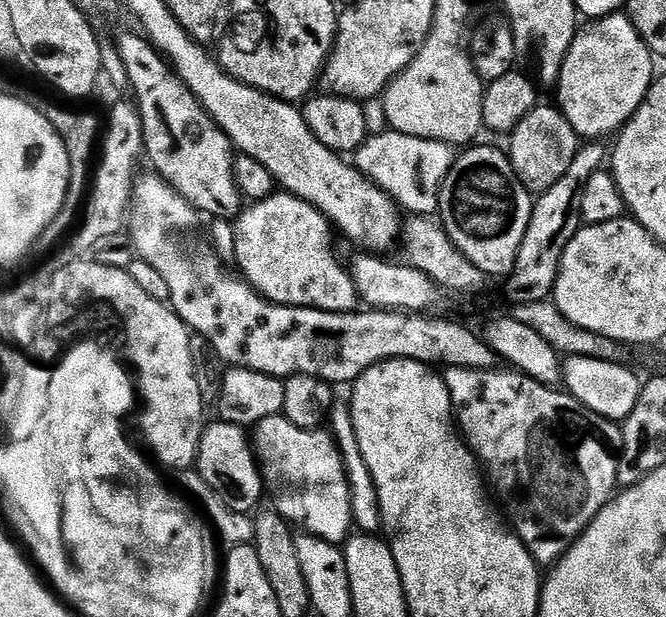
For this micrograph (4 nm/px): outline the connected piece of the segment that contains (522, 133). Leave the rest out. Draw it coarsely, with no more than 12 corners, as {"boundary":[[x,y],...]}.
{"boundary":[[556,106],[533,108],[510,155],[533,194],[549,192],[582,147]]}

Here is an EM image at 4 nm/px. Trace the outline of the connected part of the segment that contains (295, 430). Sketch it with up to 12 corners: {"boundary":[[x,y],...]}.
{"boundary":[[283,414],[254,447],[280,515],[343,545],[352,490],[331,431]]}

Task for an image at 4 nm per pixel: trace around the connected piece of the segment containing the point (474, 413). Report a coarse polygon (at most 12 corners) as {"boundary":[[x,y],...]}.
{"boundary":[[517,370],[443,373],[537,565],[617,491],[619,423]]}

